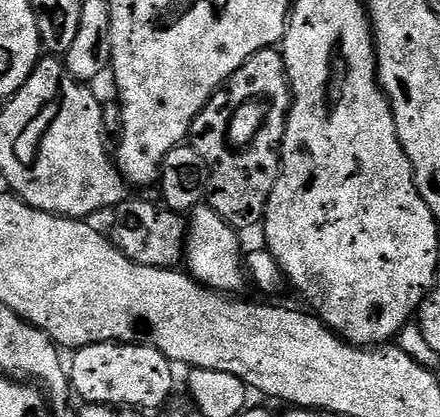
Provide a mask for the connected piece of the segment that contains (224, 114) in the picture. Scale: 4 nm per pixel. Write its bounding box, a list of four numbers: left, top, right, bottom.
[190,47,292,231]

